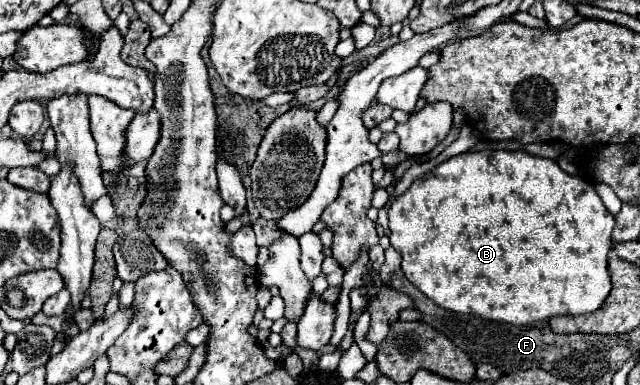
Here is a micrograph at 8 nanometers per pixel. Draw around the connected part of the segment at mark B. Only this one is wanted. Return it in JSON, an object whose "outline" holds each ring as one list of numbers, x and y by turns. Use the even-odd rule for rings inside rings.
{"outline":[[488,149,476,153,460,153,440,163,432,171,432,175,414,181,410,189,392,203,388,211,388,219,390,219,390,243,402,255,404,275,436,305,454,313,480,315,484,319,512,323,512,325,528,325,556,315,594,313,596,309,602,307,604,299,612,291,612,283,608,275,608,253,612,249,612,229,616,225,616,217,604,207,592,183,588,183,582,177,568,175,558,167,556,161,546,157,536,157,526,151,488,151]]}

